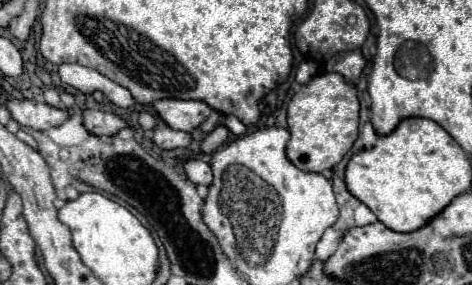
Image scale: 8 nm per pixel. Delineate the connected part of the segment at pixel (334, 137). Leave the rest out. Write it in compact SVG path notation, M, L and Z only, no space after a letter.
M325 72L299 88L287 106L291 140L287 144L289 160L307 172L331 170L351 150L357 140L359 98L355 86L345 82L339 72Z

